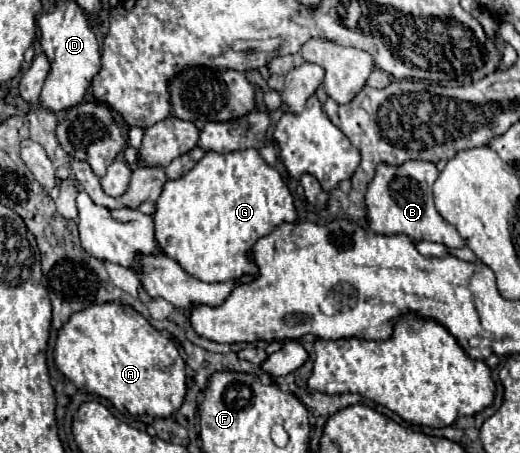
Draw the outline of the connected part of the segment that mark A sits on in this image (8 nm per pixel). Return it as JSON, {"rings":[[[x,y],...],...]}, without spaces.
{"rings":[[[101,303],[73,313],[57,335],[53,357],[57,369],[69,381],[73,381],[77,389],[109,399],[115,409],[127,411],[129,415],[147,413],[151,417],[169,417],[181,407],[185,397],[185,361],[181,359],[177,347],[163,331],[153,329],[149,321],[139,315],[131,305]]]}

